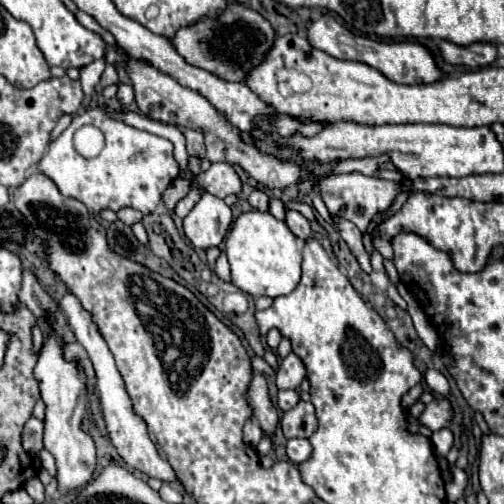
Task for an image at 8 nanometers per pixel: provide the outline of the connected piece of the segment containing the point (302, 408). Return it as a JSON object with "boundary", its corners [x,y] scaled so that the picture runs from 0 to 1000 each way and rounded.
{"boundary":[[[595,796],[595,804],[587,804],[583,812],[563,819],[556,843],[560,843],[567,871],[591,871],[591,867],[615,871],[631,847],[631,827],[627,827],[623,804]]]}

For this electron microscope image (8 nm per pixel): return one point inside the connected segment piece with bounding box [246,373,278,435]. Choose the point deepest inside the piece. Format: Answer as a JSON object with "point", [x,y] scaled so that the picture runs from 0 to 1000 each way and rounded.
{"point":[510,786]}

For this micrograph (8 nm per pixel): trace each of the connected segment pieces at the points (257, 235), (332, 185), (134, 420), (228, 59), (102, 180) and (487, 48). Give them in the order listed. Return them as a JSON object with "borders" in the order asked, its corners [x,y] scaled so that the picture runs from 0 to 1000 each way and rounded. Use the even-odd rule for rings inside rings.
{"borders":[[[[492,419],[480,423],[464,442],[448,470],[448,506],[456,518],[460,562],[500,585],[500,589],[560,589],[583,577],[595,562],[595,498],[583,462],[571,454],[563,438],[552,438],[536,423]]],[[[690,343],[690,347],[659,347],[635,355],[635,387],[659,427],[683,431],[722,462],[742,427],[766,419],[782,395],[794,387],[802,359],[770,359],[754,351],[726,351],[718,343]]],[[[139,581],[127,585],[119,593],[119,609],[127,617],[127,625],[135,629],[135,641],[151,665],[151,677],[171,692],[179,716],[183,716],[183,728],[190,736],[190,768],[198,772],[198,800],[202,800],[202,823],[206,823],[206,835],[210,835],[210,855],[214,855],[214,867],[222,875],[222,883],[230,887],[230,895],[238,899],[238,907],[266,931],[290,938],[294,946],[306,946],[306,950],[317,950],[325,958],[341,958],[341,954],[353,954],[345,931],[337,927],[333,915],[325,915],[306,879],[298,875],[294,867],[294,855],[290,855],[290,843],[286,835],[278,835],[278,827],[270,827],[262,819],[262,800],[258,800],[258,788],[246,772],[246,756],[226,724],[226,708],[218,700],[218,692],[210,688],[206,673],[198,669],[190,645],[183,641],[183,633],[175,629],[175,621],[167,621],[167,613],[159,613],[159,601],[151,597],[151,589],[143,589]]],[[[452,2],[452,18],[433,38],[397,38],[389,50],[357,58],[357,65],[341,73],[341,85],[373,125],[413,137],[448,161],[480,161],[484,145],[524,117],[524,105],[532,105],[544,77],[544,58],[512,22]]],[[[175,212],[171,220],[155,224],[139,252],[99,288],[95,304],[79,315],[75,335],[115,367],[127,391],[163,399],[187,423],[206,415],[238,419],[246,411],[262,411],[282,423],[306,423],[321,399],[325,379],[357,343],[341,296],[341,284],[325,272],[266,256],[246,240],[218,232],[202,212]],[[163,248],[187,248],[210,272],[202,304],[187,315],[167,315],[143,288],[143,268]]],[[[869,81],[873,109],[893,129],[925,133],[964,133],[984,117],[984,89],[976,85],[937,85],[929,93],[909,93],[893,81]]]]}

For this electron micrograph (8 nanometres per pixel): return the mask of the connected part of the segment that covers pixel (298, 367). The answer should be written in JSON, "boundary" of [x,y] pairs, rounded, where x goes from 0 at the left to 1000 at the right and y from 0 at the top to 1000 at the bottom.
{"boundary":[[[575,700],[567,712],[560,712],[548,736],[548,764],[552,772],[591,772],[603,748],[607,748],[603,720],[595,716],[595,708]]]}

